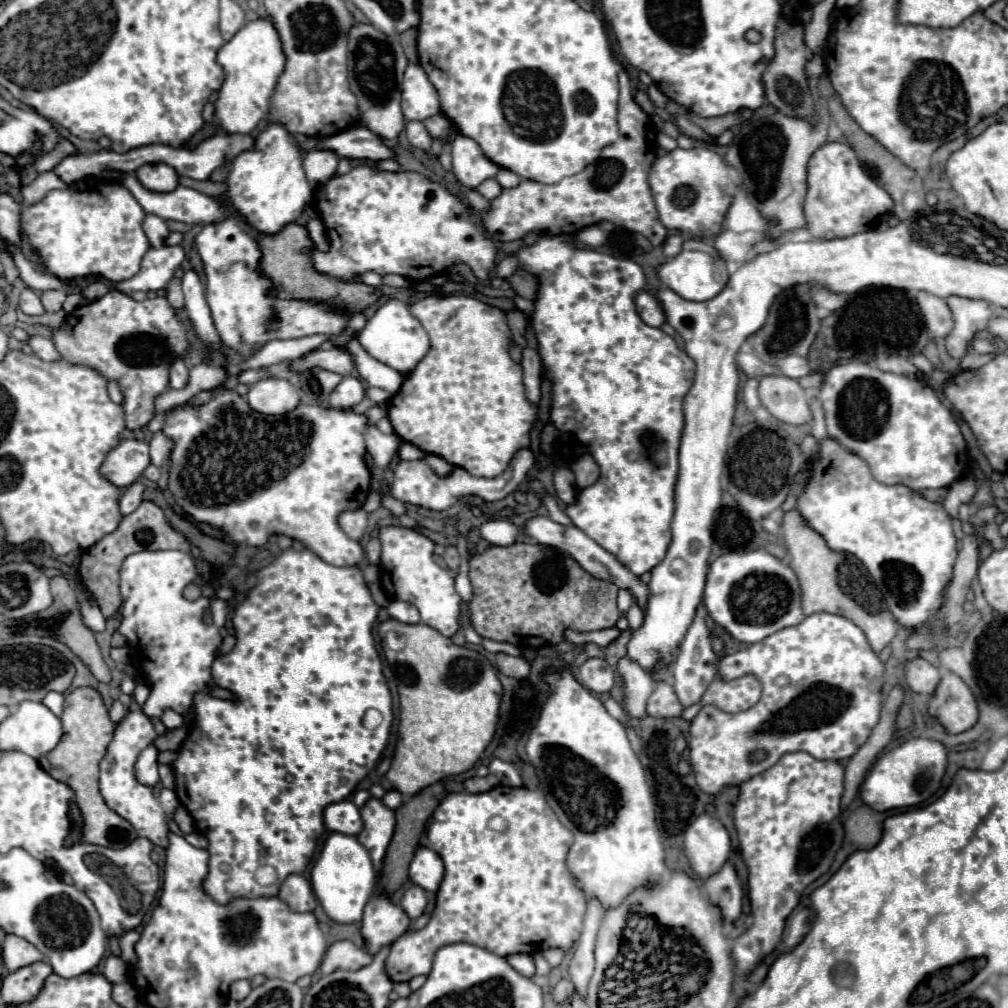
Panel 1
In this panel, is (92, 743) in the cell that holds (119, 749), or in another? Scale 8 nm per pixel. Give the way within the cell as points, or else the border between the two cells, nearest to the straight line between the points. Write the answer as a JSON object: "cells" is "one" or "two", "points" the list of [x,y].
{"cells":"two","points":[[116,724],[112,742],[109,744],[106,756],[102,759],[99,766],[99,790],[106,802]]}

